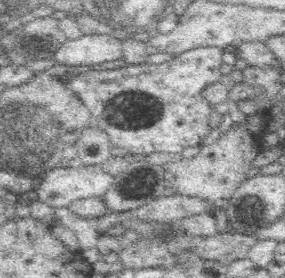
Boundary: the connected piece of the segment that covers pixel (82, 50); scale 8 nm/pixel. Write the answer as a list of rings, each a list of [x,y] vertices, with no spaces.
[[[105,34],[85,35],[66,39],[51,55],[59,64],[79,66],[84,62],[115,61],[123,58],[122,40]]]

